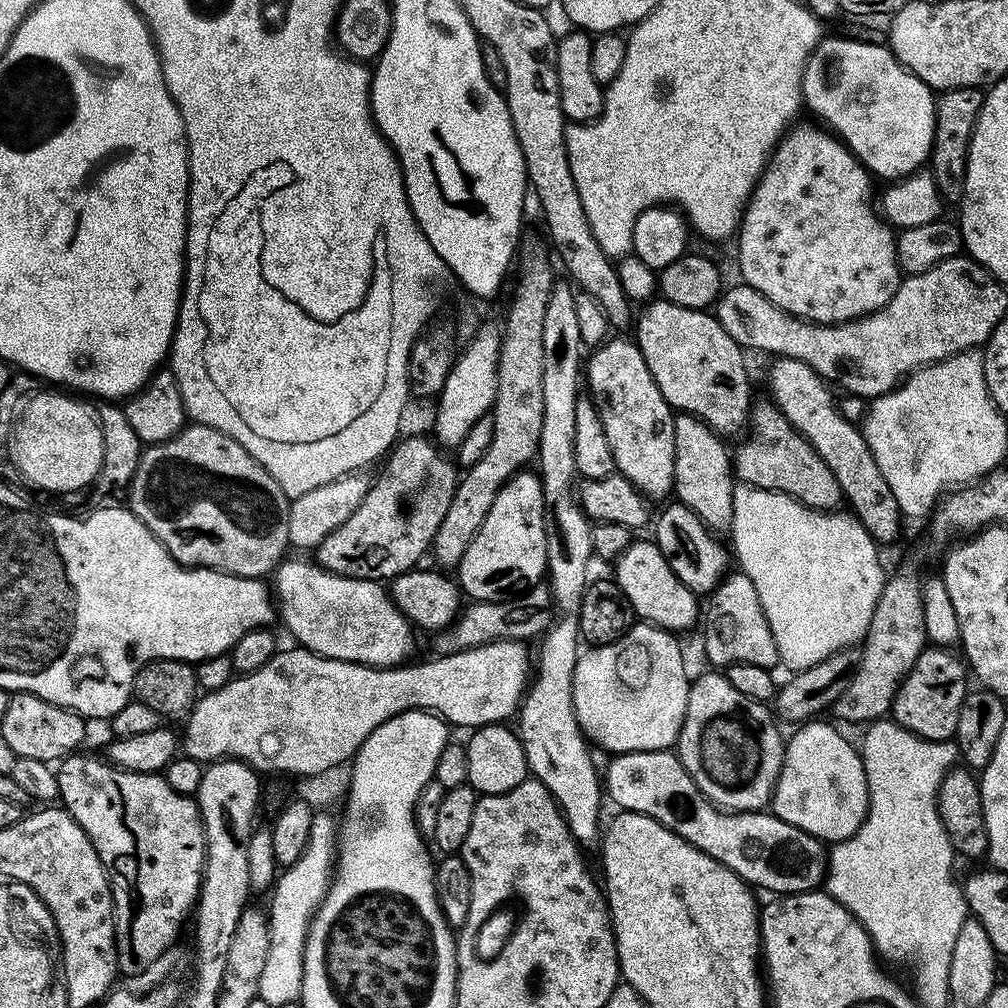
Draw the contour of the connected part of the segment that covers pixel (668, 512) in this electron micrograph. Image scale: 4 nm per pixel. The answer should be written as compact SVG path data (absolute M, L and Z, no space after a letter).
M680 501L667 503L656 522L654 543L662 550L663 557L669 562L671 570L684 586L697 596L711 595L713 589L723 580L730 564L730 554L727 547L717 541L704 523L693 511Z

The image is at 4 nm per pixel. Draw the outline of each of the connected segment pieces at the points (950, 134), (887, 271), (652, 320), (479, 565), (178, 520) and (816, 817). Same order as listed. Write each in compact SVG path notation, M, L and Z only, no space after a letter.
M951 88L936 96L936 117L934 118L934 138L928 152L927 167L932 173L941 201L959 205L964 196L968 151L978 122L978 114L984 105L985 93L978 88Z
M797 123L784 133L784 137L768 157L768 163L764 165L764 172L760 175L760 181L756 183L752 195L748 198L738 229L738 241L740 240L739 279L754 290L758 290L758 294L770 298L770 302L774 302L774 306L778 306L798 318L808 320L811 324L845 324L848 320L856 320L859 316L868 316L871 312L876 312L882 306L886 306L886 302L890 302L890 298L894 298L902 279L900 263L896 257L897 233L874 207L874 196L872 200L874 180L868 169L860 163L860 159L846 147L839 136L819 123L811 123Z
M663 298L650 299L635 317L634 339L646 362L646 370L650 370L658 390L662 390L662 398L666 398L673 410L698 418L721 438L739 437L749 427L754 395L748 364L744 361L746 352L738 342L734 342L734 338L730 338L730 334L726 334L726 330L722 330L722 322L718 322L711 311L678 306Z
M521 470L502 486L486 522L474 534L474 542L466 546L458 569L458 583L465 597L477 600L507 600L517 594L527 593L529 588L537 587L545 579L548 567L548 535L544 529L544 485L539 475L532 470Z
M189 423L174 438L170 438L161 444L145 447L141 451L138 470L132 479L131 496L130 510L132 513L160 539L165 550L185 568L213 568L216 572L229 572L232 576L242 576L245 580L255 580L267 577L267 572L268 575L275 573L278 565L285 559L286 553L284 551L289 551L288 506L290 497L284 493L282 486L278 486L278 482L274 482L274 478L268 471L237 440L214 430L210 426Z
M811 720L799 725L793 732L792 736L789 735L784 749L783 766L780 767L778 782L775 784L775 790L772 792L772 799L770 801L770 810L778 819L799 828L800 830L815 836L818 840L833 844L840 843L843 840L848 840L852 837L857 830L860 829L862 822L865 820L865 814L868 812L869 806L869 790L868 783L866 782L864 759L861 753L844 738L843 734L838 732L832 725L822 722L823 720Z

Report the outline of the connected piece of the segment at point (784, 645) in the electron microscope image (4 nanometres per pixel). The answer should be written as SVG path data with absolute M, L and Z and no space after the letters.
M737 483L731 536L730 548L735 563L736 560L740 563L737 564L739 571L752 579L758 598L762 598L762 610L766 614L770 634L774 634L780 664L788 667L789 673L806 670L822 662L822 658L830 658L830 654L863 641L878 602L878 594L882 594L886 571L880 565L881 549L851 511L819 512L817 508L800 504L793 496Z

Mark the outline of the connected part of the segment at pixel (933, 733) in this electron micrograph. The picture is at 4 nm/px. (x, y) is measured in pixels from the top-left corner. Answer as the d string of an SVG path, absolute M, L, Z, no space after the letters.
M942 646L925 647L892 703L891 719L924 740L952 740L956 734L959 711L968 693L968 668L965 661L952 652L955 651Z

